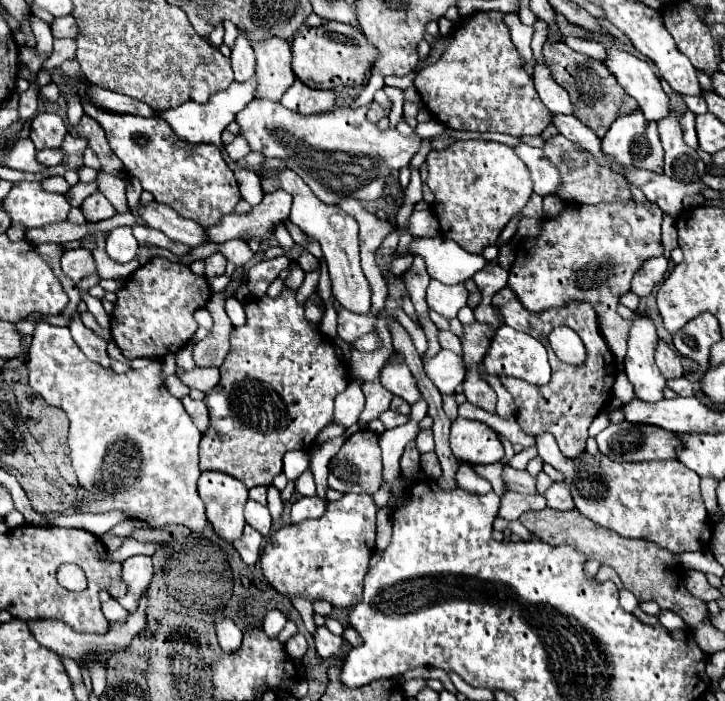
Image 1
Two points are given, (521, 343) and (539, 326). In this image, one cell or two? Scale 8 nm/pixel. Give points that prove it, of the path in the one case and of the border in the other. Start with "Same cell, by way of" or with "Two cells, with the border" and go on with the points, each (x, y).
Two cells, with the border (500, 377), (512, 377), (526, 381), (531, 385), (545, 386), (550, 382), (552, 375), (545, 343), (527, 332), (516, 330), (510, 325), (505, 325)

